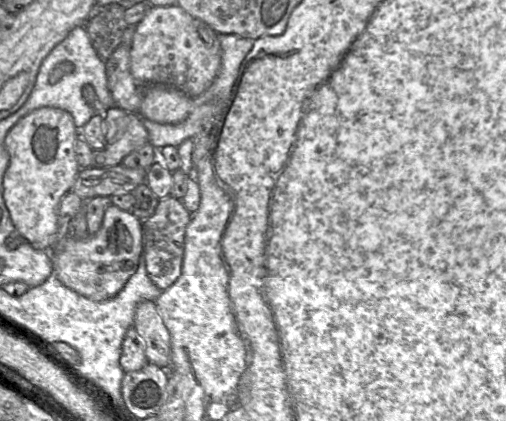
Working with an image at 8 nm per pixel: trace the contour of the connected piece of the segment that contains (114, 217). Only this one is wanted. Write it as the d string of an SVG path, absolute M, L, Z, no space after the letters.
M111 203L97 233L82 240L66 236L62 248L52 253L53 269L67 288L94 302L104 302L116 296L137 271L142 250L142 221Z

